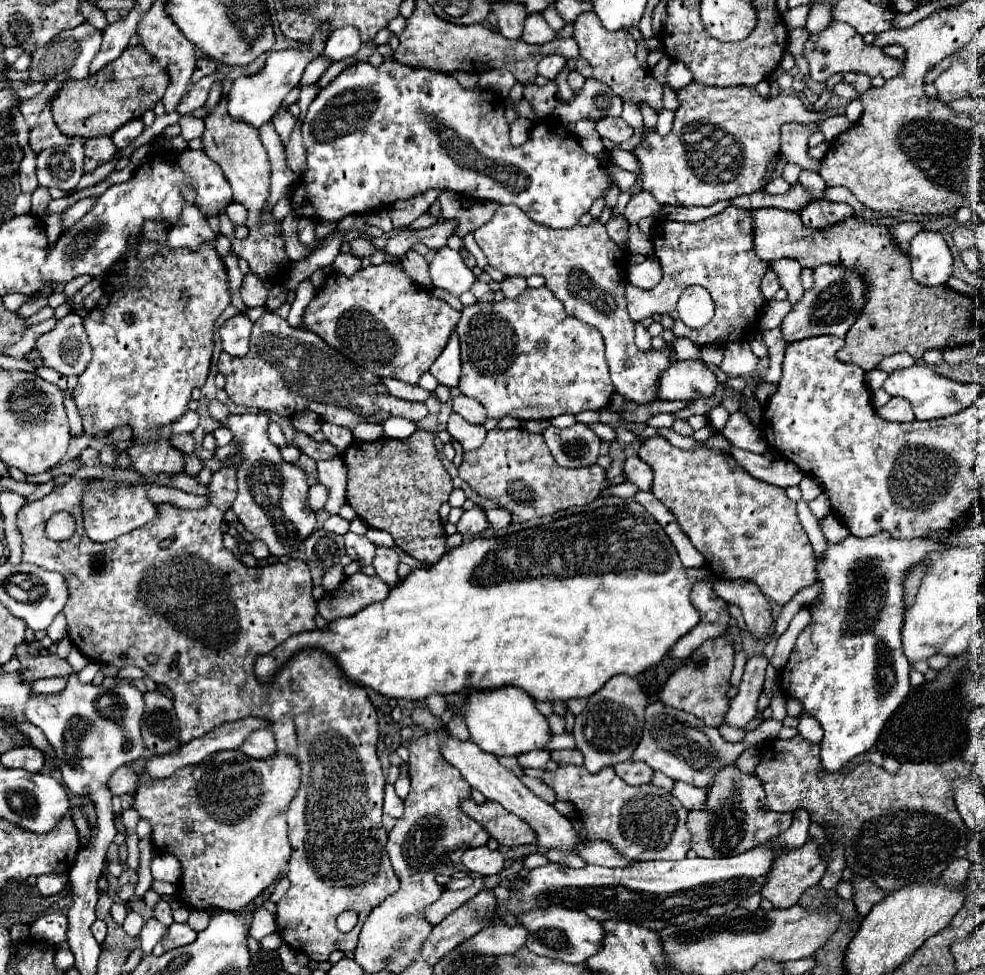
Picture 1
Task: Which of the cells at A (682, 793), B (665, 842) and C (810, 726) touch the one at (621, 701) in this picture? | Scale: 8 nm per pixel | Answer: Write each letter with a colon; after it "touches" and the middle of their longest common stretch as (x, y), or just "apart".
A: apart
B: touches (598, 770)
C: apart

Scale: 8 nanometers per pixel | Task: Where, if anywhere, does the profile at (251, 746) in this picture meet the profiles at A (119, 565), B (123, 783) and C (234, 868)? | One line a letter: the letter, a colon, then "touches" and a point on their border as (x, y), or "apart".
A: touches (274, 739)
B: apart
C: touches (254, 757)

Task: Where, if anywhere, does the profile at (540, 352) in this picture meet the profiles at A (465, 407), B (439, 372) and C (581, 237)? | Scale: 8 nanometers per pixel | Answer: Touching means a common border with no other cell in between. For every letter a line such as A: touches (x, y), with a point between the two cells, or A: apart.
A: touches (478, 401)
B: touches (460, 357)
C: touches (592, 327)

